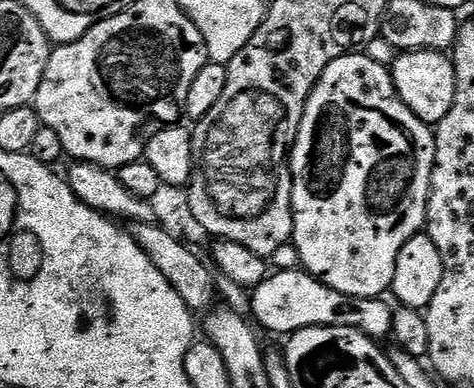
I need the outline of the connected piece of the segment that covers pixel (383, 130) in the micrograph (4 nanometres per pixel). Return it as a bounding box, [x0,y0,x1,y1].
[289,51,435,297]

